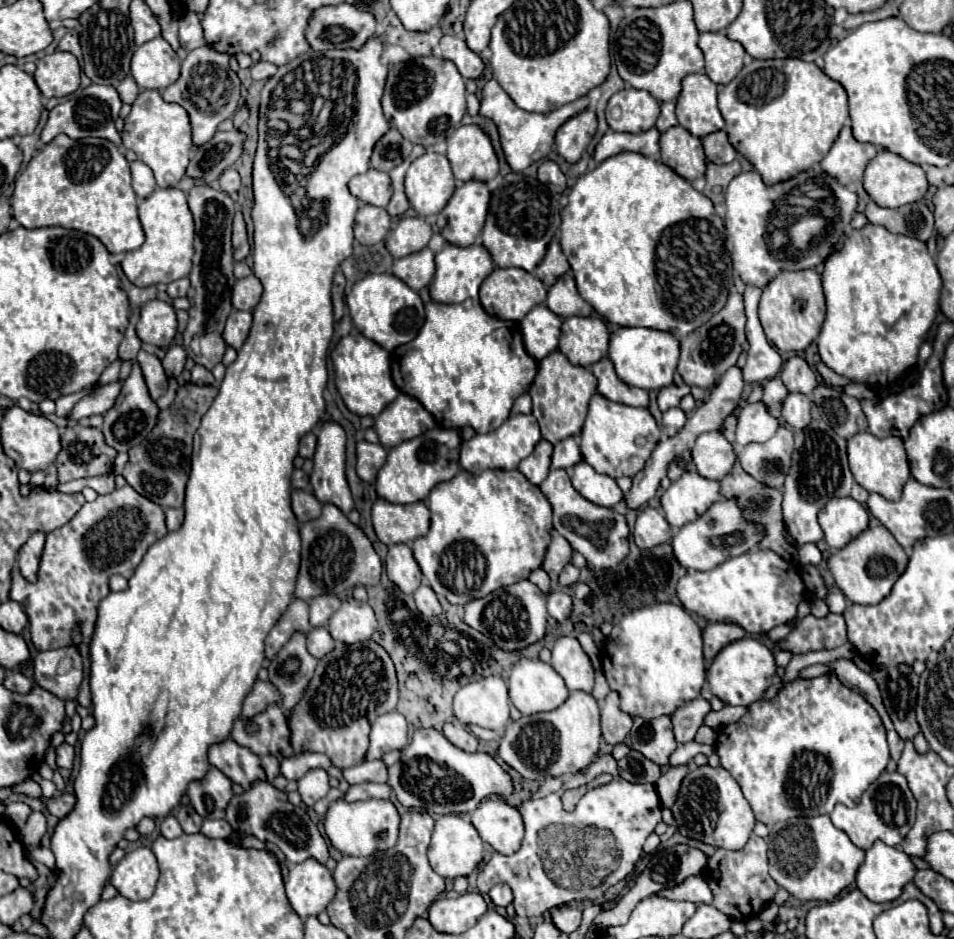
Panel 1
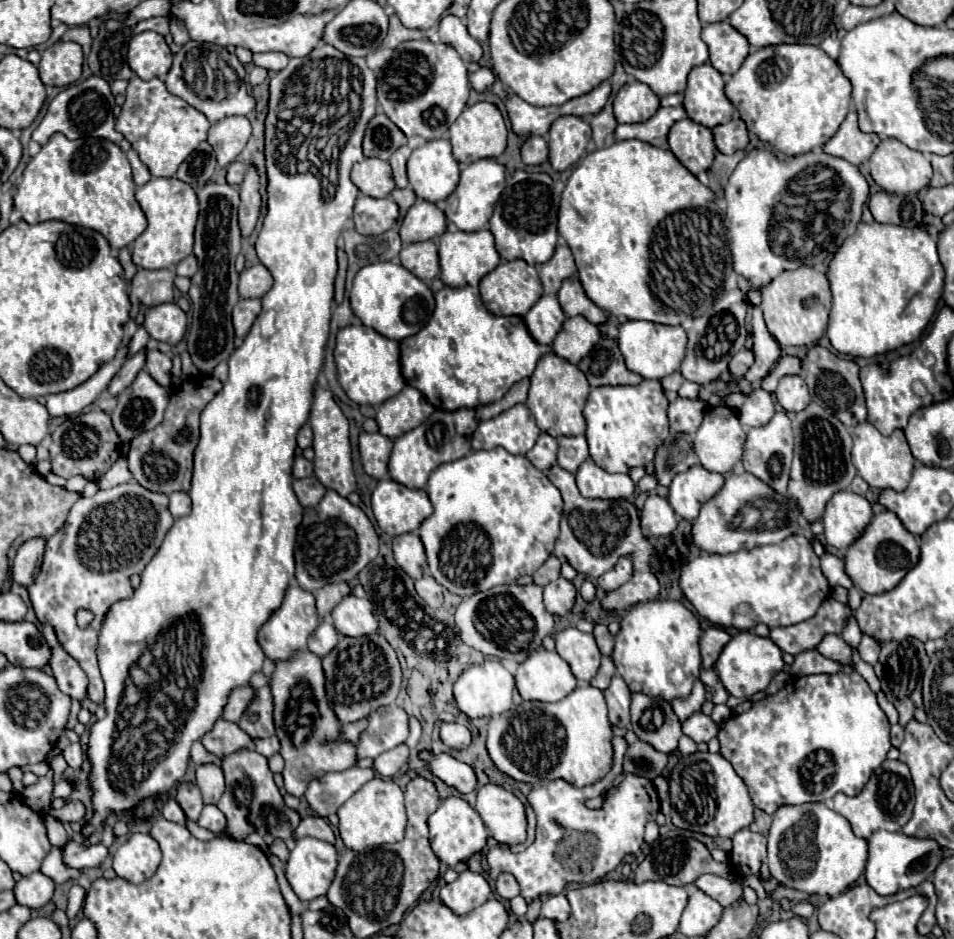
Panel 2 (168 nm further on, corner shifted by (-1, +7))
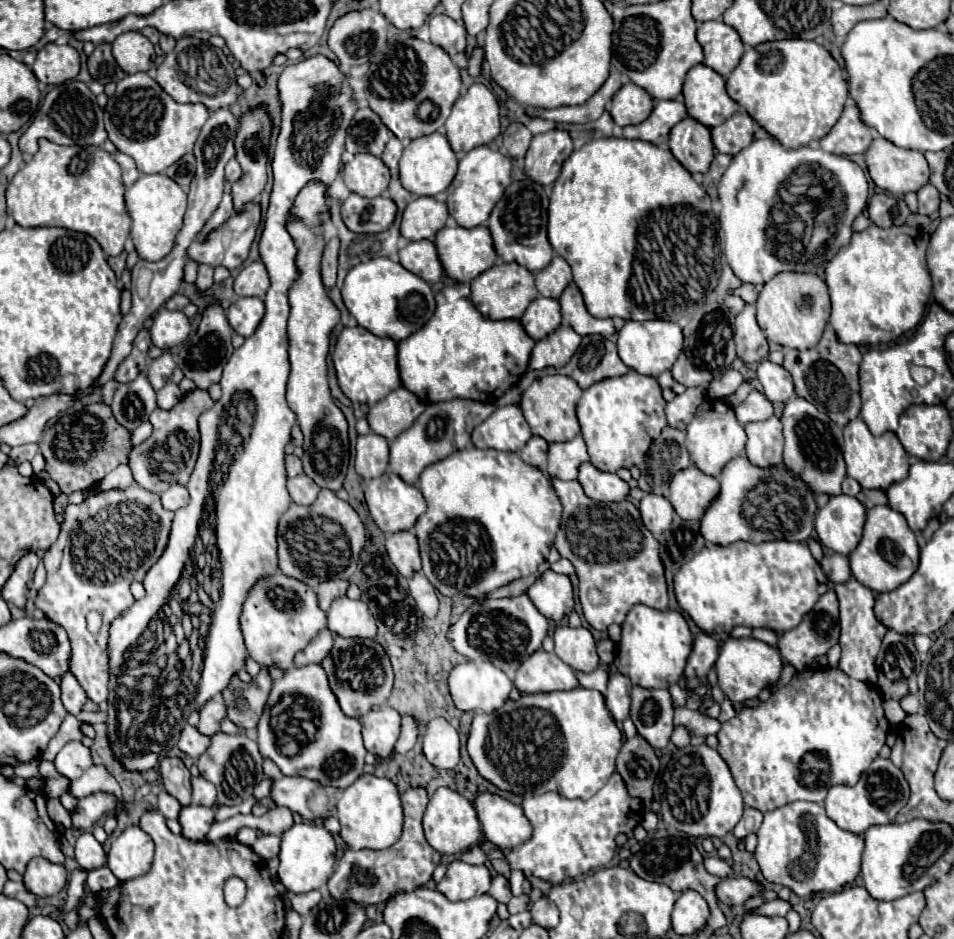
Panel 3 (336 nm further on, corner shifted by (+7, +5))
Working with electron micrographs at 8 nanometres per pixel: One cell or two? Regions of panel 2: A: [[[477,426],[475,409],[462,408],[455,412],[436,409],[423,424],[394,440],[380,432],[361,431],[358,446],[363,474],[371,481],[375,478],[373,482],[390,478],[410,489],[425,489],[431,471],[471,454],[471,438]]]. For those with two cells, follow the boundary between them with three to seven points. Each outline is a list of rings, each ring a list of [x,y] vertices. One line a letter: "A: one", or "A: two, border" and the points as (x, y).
A: two, border (393, 440), (387, 461), (387, 475), (389, 477)

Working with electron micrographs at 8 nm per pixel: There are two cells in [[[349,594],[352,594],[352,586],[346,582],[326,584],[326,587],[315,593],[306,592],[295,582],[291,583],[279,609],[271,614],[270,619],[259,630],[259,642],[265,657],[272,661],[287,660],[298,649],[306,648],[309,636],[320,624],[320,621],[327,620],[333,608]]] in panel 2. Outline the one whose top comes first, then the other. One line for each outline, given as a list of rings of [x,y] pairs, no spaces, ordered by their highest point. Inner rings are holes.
[[[291,583],[279,609],[275,610],[266,624],[259,630],[259,642],[267,659],[272,661],[287,660],[298,649],[306,648],[308,638],[320,624],[314,593],[302,590],[296,583]]]
[[[346,582],[326,584],[326,587],[314,593],[316,611],[319,619],[327,620],[333,608],[341,602],[342,598],[352,594],[352,586]]]

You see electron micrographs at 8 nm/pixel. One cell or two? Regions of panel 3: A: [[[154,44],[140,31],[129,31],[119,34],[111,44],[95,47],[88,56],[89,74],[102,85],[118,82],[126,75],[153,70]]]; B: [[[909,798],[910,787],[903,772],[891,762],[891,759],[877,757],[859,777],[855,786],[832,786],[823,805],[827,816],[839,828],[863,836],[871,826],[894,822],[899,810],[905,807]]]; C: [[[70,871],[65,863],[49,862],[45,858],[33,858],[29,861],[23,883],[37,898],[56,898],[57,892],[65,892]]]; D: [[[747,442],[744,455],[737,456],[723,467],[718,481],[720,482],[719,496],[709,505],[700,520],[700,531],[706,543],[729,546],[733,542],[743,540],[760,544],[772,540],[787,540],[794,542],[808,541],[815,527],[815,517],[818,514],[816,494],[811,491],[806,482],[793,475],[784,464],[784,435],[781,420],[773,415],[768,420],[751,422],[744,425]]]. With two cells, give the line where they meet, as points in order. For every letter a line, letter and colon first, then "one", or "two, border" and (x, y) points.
A: two, border (111, 44), (112, 57), (126, 74)
B: one
C: one
D: two, border (744, 455), (752, 463), (762, 467), (776, 465), (779, 462), (783, 463)

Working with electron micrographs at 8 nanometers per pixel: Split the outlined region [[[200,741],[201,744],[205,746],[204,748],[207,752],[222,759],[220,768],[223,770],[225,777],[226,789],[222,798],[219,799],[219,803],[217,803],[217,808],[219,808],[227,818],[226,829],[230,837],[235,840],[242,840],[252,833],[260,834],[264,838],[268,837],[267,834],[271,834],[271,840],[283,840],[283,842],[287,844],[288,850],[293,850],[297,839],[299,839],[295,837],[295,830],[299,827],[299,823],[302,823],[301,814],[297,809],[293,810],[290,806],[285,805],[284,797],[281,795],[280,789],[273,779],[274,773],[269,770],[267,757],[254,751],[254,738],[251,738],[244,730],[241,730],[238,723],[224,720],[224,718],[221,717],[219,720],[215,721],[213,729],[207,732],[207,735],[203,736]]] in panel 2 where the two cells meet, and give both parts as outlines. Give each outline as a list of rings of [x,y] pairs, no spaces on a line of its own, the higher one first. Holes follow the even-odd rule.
[[[222,717],[215,721],[213,729],[200,741],[207,752],[220,759],[235,754],[239,750],[255,750],[254,738],[241,730],[238,723],[224,720]]]
[[[239,750],[235,754],[226,756],[221,761],[220,768],[223,770],[225,777],[226,789],[217,808],[225,814],[227,818],[227,832],[230,837],[235,840],[242,840],[247,835],[256,833],[262,837],[267,838],[267,834],[271,834],[271,840],[280,839],[287,844],[288,850],[293,850],[297,843],[298,837],[295,837],[295,830],[299,827],[299,823],[302,823],[301,814],[297,809],[293,810],[290,806],[285,805],[284,797],[281,795],[280,789],[274,781],[274,773],[269,770],[267,757],[252,750]]]

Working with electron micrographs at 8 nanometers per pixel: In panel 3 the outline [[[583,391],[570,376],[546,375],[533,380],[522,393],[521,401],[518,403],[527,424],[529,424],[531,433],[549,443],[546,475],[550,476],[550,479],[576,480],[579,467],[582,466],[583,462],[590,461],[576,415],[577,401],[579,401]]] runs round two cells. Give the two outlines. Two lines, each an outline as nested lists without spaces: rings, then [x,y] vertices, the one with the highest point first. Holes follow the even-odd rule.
[[[561,374],[546,375],[533,380],[522,393],[521,401],[518,403],[531,433],[548,443],[570,442],[576,438],[580,434],[576,407],[583,391],[570,376]]]
[[[582,433],[570,442],[549,443],[546,475],[550,479],[576,480],[579,467],[587,461],[590,461],[590,457]]]

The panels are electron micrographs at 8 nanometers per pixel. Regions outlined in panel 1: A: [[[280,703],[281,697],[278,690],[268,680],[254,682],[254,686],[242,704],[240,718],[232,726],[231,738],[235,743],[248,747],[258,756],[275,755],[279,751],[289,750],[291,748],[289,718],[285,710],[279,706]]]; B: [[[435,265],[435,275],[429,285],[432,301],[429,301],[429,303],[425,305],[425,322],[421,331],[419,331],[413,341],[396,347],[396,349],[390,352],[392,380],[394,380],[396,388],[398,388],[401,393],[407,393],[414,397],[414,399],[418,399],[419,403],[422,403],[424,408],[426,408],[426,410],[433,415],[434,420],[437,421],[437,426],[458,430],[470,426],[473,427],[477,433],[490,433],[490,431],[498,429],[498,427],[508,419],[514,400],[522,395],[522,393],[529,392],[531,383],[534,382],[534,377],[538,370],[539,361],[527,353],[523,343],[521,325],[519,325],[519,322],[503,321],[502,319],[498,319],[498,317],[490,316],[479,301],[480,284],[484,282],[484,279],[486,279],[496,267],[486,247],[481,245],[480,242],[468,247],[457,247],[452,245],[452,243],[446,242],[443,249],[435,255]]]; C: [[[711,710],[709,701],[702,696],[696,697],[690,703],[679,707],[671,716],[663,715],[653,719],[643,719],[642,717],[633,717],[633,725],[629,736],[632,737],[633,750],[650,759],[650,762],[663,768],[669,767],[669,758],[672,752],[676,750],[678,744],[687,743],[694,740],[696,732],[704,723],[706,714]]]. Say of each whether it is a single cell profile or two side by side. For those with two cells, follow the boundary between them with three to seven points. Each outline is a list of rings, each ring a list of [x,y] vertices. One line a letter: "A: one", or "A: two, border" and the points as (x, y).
A: two, border (278, 704), (272, 702), (263, 710), (248, 718), (240, 717)
B: two, border (478, 298), (469, 297), (457, 303), (432, 300)
C: two, border (671, 716), (672, 732), (679, 743)

